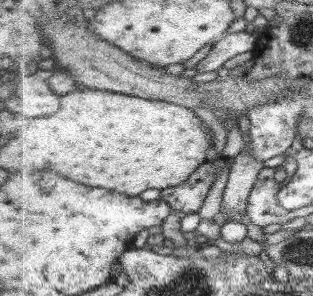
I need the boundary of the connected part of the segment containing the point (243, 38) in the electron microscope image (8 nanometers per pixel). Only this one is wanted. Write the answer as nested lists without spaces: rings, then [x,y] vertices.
[[[246,31],[227,34],[215,46],[209,55],[200,62],[196,70],[200,73],[207,71],[219,71],[225,68],[228,61],[238,55],[254,51],[258,46],[259,38],[255,38],[252,33]]]

